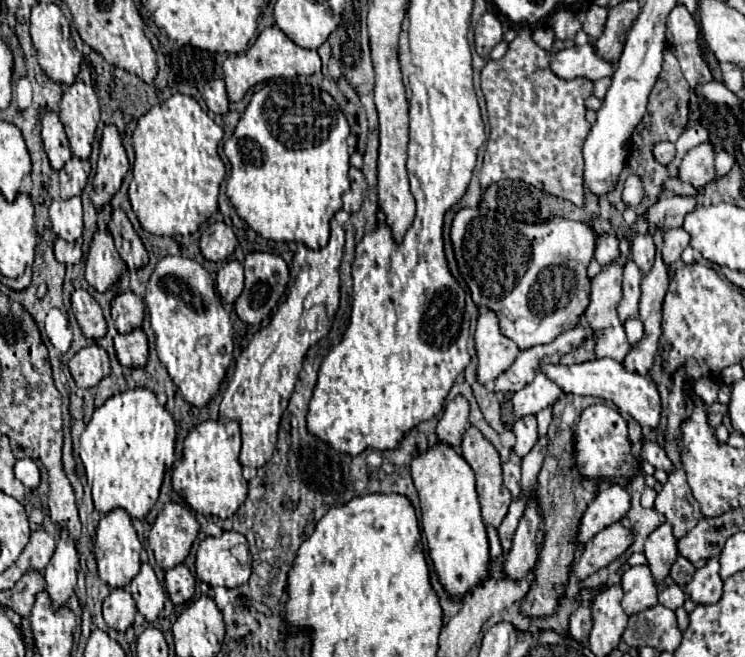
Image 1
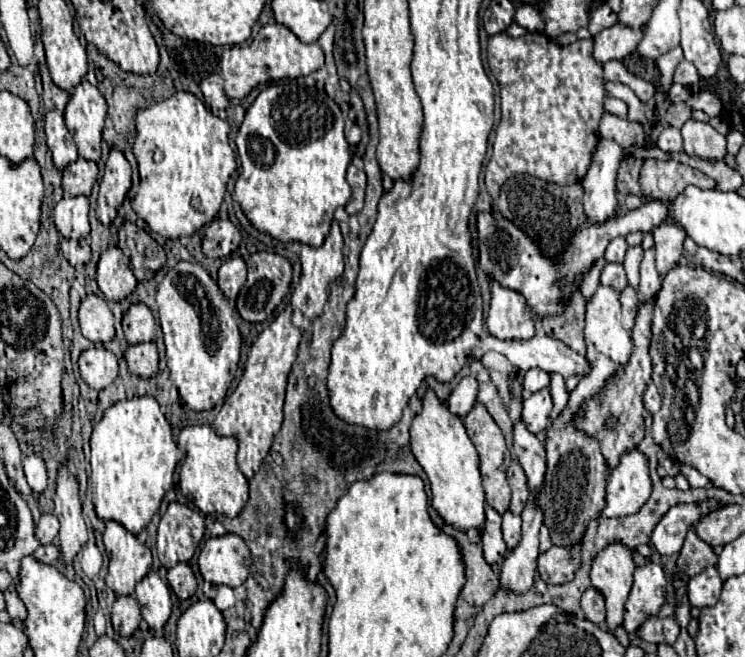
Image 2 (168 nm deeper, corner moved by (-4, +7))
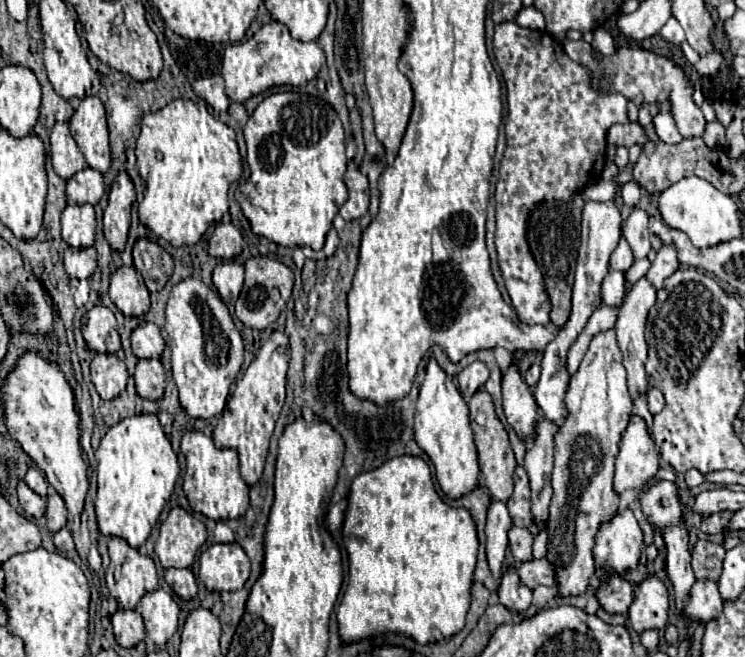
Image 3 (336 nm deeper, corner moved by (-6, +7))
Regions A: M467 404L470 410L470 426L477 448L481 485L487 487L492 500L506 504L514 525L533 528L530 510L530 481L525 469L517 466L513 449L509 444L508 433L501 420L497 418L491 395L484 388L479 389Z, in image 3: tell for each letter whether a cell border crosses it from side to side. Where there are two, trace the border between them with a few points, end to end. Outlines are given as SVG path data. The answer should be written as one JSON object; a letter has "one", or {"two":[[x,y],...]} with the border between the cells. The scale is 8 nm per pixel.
{"A":{"two":[[516,465],[512,476],[513,490],[506,503]]}}

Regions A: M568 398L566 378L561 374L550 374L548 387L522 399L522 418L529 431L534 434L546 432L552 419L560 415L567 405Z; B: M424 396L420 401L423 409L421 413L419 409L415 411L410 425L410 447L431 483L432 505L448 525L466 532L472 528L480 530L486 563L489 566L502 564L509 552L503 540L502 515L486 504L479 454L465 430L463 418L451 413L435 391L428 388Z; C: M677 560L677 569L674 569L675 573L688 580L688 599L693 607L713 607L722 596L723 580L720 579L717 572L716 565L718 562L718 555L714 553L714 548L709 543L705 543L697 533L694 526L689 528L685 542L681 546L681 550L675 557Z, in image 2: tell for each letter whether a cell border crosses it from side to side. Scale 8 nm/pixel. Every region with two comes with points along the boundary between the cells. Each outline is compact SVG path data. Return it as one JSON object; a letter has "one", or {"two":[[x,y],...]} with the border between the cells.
{"A":{"two":[[548,386],[552,401],[549,415],[551,420]]},"B":{"two":[[486,504],[484,507],[482,530]]},"C":{"two":[[715,566],[707,566],[688,580]]}}

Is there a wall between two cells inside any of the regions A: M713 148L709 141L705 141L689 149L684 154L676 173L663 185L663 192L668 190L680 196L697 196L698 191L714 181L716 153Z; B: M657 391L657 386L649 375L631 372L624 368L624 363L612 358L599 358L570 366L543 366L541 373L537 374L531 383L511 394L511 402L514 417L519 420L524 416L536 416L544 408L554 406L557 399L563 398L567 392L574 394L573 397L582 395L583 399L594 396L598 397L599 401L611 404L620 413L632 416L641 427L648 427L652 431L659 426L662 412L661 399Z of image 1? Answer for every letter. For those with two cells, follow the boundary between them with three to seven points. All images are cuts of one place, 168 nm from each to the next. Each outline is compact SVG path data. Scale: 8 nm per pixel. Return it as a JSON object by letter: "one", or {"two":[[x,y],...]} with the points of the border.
{"A":{"two":[[676,172],[681,180],[698,190]]},"B":{"two":[[541,373],[548,376],[561,389],[563,395]]}}

